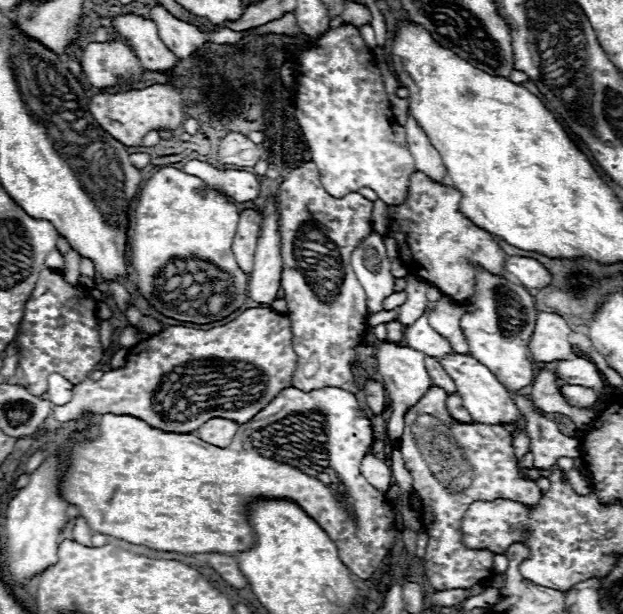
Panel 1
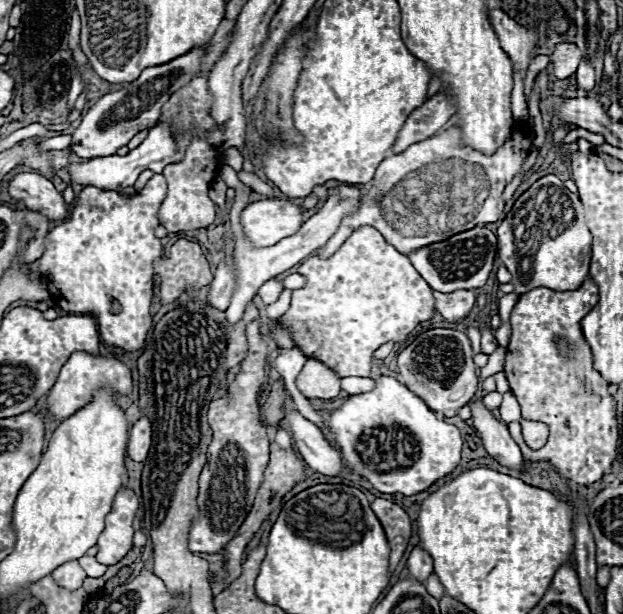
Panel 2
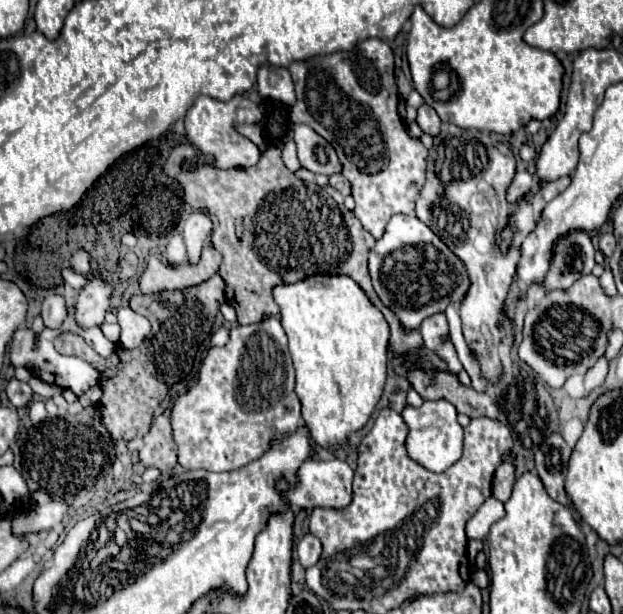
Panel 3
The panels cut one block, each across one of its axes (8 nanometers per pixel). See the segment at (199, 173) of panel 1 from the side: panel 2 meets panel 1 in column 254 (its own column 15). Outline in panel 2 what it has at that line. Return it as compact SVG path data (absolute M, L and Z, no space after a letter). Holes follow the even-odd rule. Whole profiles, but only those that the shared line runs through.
M18 172L8 186L12 198L26 204L26 208L44 214L50 222L64 220L70 210L62 198L62 192L54 188L54 184L38 174L32 172Z

